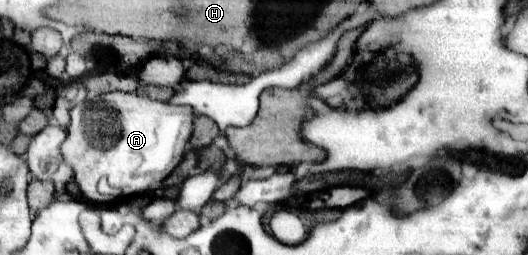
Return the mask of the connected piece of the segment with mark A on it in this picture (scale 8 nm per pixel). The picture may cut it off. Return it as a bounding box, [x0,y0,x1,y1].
[60,92,194,204]

